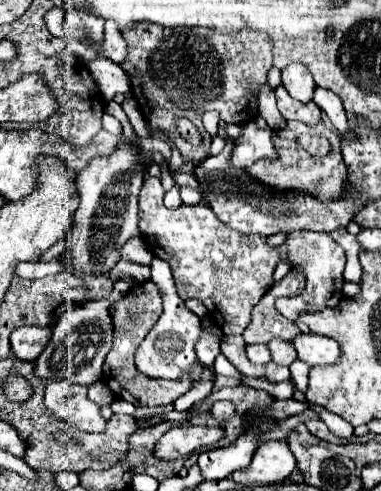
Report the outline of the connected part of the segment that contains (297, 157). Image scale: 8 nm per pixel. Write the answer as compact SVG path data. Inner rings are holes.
M288 122L288 128L286 130L278 130L276 136L274 136L274 144L276 144L276 150L280 154L278 160L260 160L256 164L252 164L248 168L248 172L260 180L262 184L266 186L272 186L272 188L280 188L280 190L290 190L290 188L296 188L296 190L306 190L306 192L312 192L316 194L320 200L324 202L330 202L330 200L338 200L346 188L346 176L348 176L348 170L346 170L346 164L342 160L342 152L340 152L340 142L338 142L338 136L334 132L330 132L324 122L316 124L316 126L306 126L302 122ZM300 132L310 132L310 134L322 134L330 140L330 152L326 156L310 156L296 140L300 136Z

